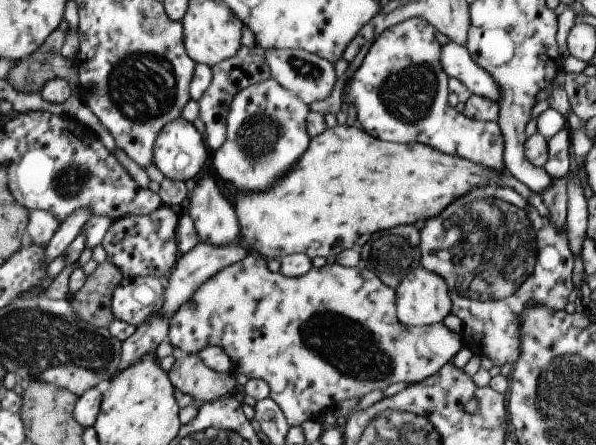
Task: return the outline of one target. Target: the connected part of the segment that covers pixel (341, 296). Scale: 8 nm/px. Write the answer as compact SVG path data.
M248 252L242 260L229 264L196 288L188 300L171 314L166 340L173 348L178 348L187 355L194 355L205 346L220 347L231 360L234 374L244 374L248 379L262 379L266 382L269 397L280 407L289 427L298 426L305 420L322 416L326 411L331 410L334 404L342 400L350 400L350 398L359 400L372 390L385 389L396 382L406 382L408 385L417 383L434 374L443 364L451 361L460 348L463 348L460 334L446 329L441 322L422 327L408 327L400 323L395 313L395 292L364 266L343 267L335 262L320 268L312 267L306 274L299 277L287 277L280 272L271 273L267 269L267 260L258 256L254 258L254 256L256 254Z

